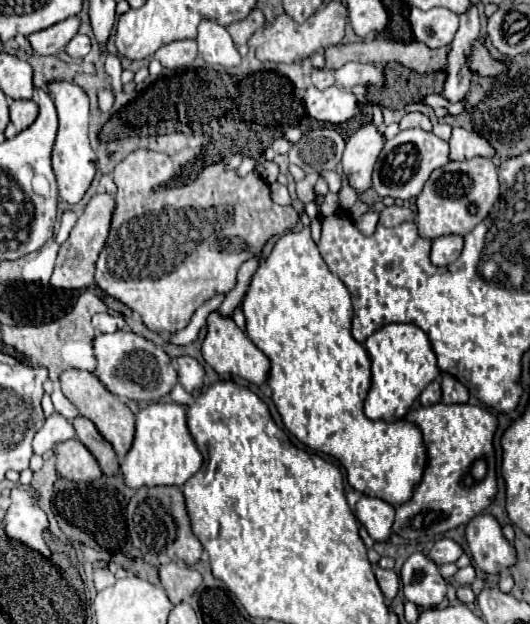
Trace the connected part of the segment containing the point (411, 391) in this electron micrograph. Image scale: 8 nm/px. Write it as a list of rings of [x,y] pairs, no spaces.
[[[413,323],[383,325],[365,341],[365,349],[371,359],[371,387],[363,407],[365,417],[393,423],[405,417],[407,409],[427,387],[427,383],[431,383],[439,375],[435,353],[429,345],[425,331]]]

